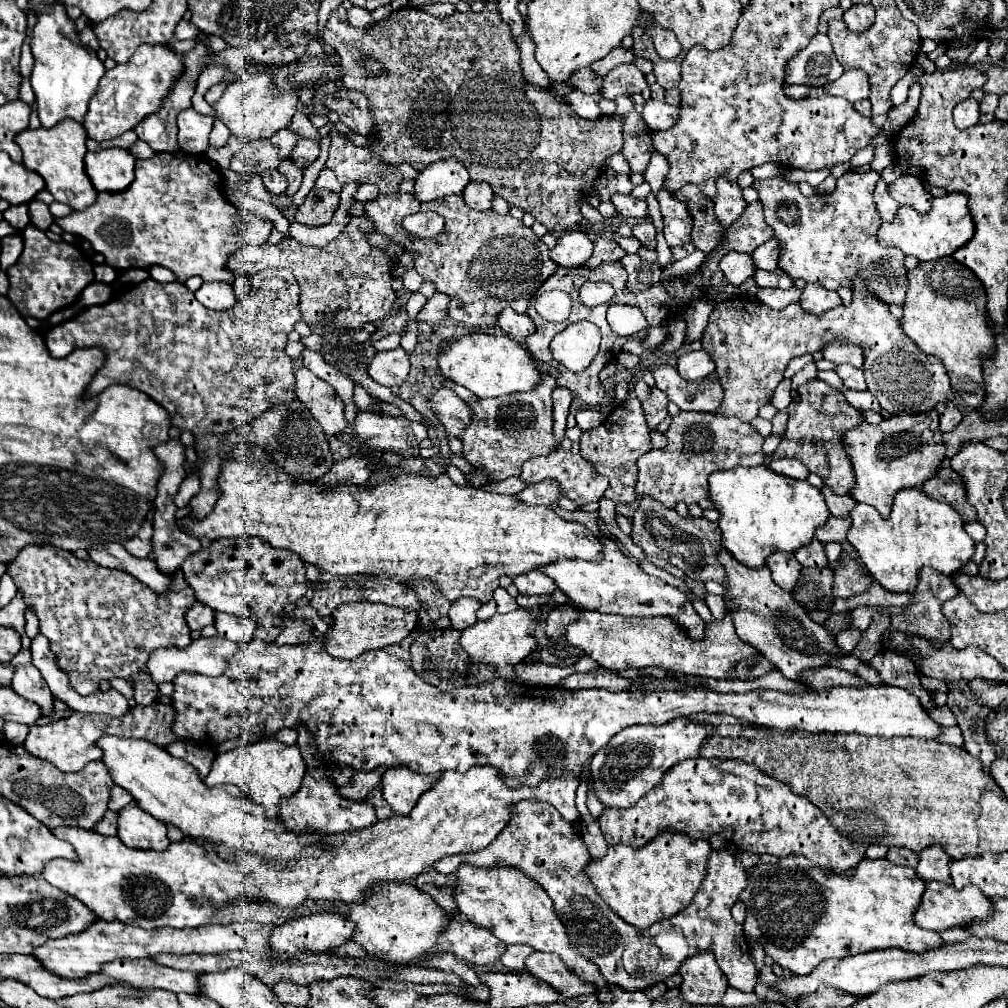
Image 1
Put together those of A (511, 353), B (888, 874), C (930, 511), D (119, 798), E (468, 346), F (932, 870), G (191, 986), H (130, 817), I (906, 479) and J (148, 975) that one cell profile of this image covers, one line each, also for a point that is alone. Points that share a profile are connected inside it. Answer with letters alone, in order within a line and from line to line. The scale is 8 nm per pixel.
A E
B
C
D
F
G J
H
I

